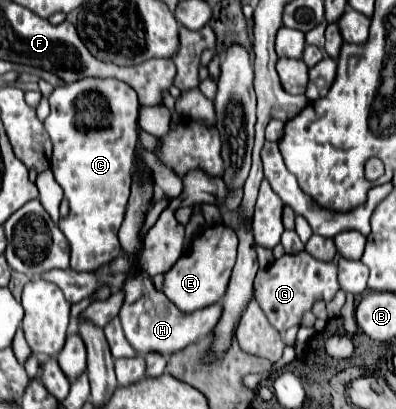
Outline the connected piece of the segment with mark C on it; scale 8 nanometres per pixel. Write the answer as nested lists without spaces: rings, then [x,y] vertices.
[[[85,77],[57,87],[49,105],[51,115],[45,119],[45,131],[53,143],[51,169],[69,201],[69,215],[59,219],[59,229],[71,245],[71,269],[97,271],[121,255],[117,231],[131,187],[129,175],[137,145],[137,93],[119,79]]]

